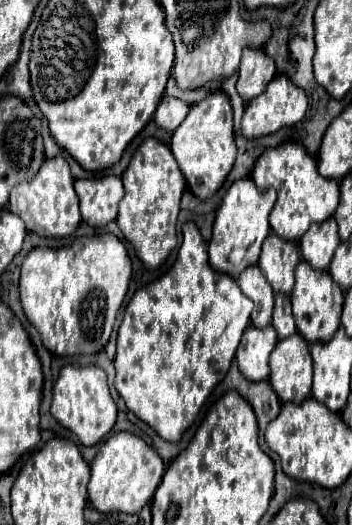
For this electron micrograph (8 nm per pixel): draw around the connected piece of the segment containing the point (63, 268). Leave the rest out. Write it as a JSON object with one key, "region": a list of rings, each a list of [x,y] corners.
{"region":[[[111,233],[79,237],[71,247],[35,247],[21,265],[21,307],[51,353],[93,355],[109,341],[129,281],[129,253]]]}

